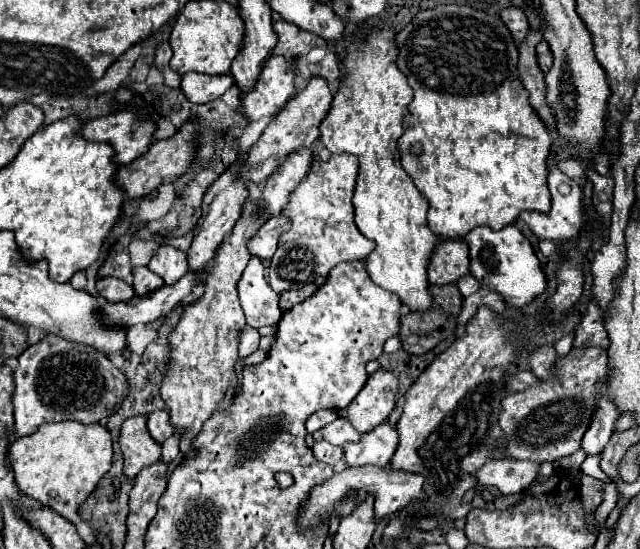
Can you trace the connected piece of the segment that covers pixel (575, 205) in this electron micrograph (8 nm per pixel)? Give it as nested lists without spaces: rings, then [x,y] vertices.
[[[549,162],[549,190],[551,190],[551,210],[545,212],[521,212],[521,220],[533,230],[533,234],[537,238],[549,238],[553,242],[565,242],[571,240],[579,234],[581,226],[583,226],[583,190],[579,186],[577,180],[565,176],[563,172],[559,172],[555,168],[555,162]]]

